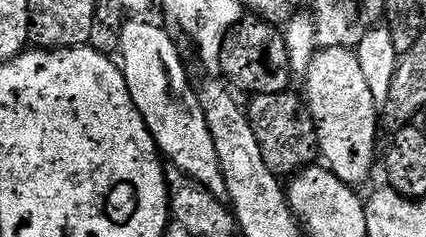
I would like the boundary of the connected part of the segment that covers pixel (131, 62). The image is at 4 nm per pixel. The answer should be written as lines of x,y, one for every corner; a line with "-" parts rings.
132,17
121,29
120,65
124,72
132,105
138,107
157,148
169,161
202,183
218,199
225,198
228,188
218,163
214,139
211,138
199,92
190,83
180,53
169,33
148,20

